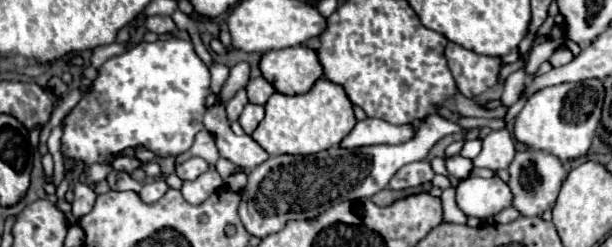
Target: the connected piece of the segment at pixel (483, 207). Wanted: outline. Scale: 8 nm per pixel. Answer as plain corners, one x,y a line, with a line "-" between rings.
469,177
457,185
457,205
467,217
493,217
511,205
511,191
499,177

